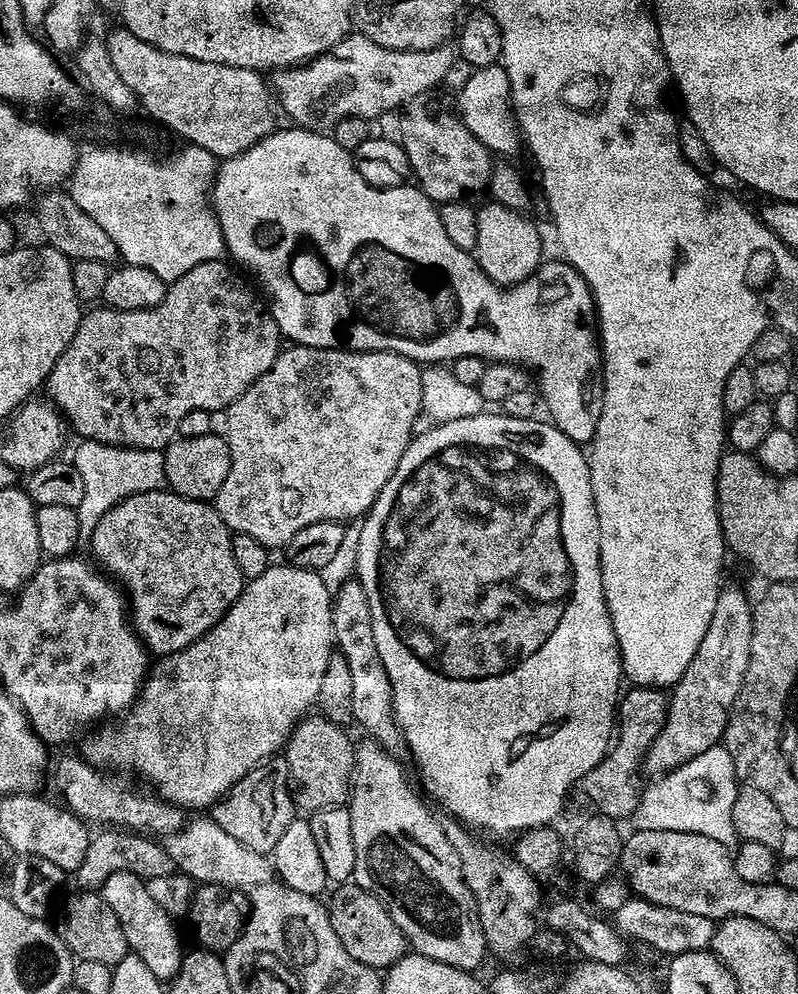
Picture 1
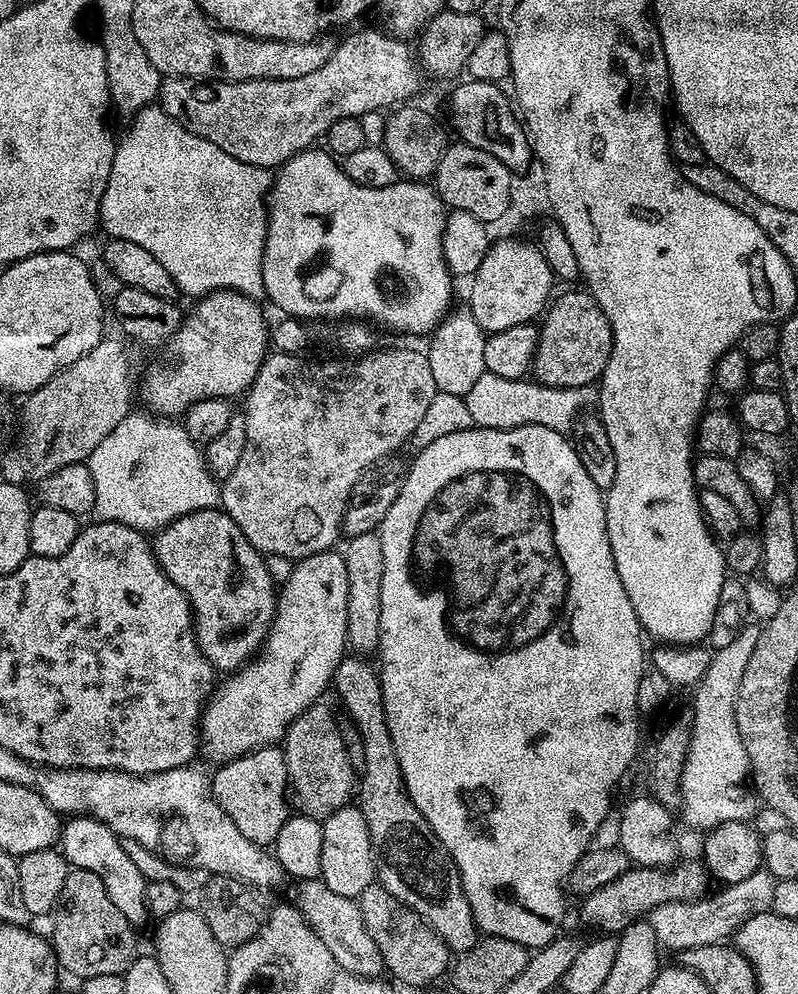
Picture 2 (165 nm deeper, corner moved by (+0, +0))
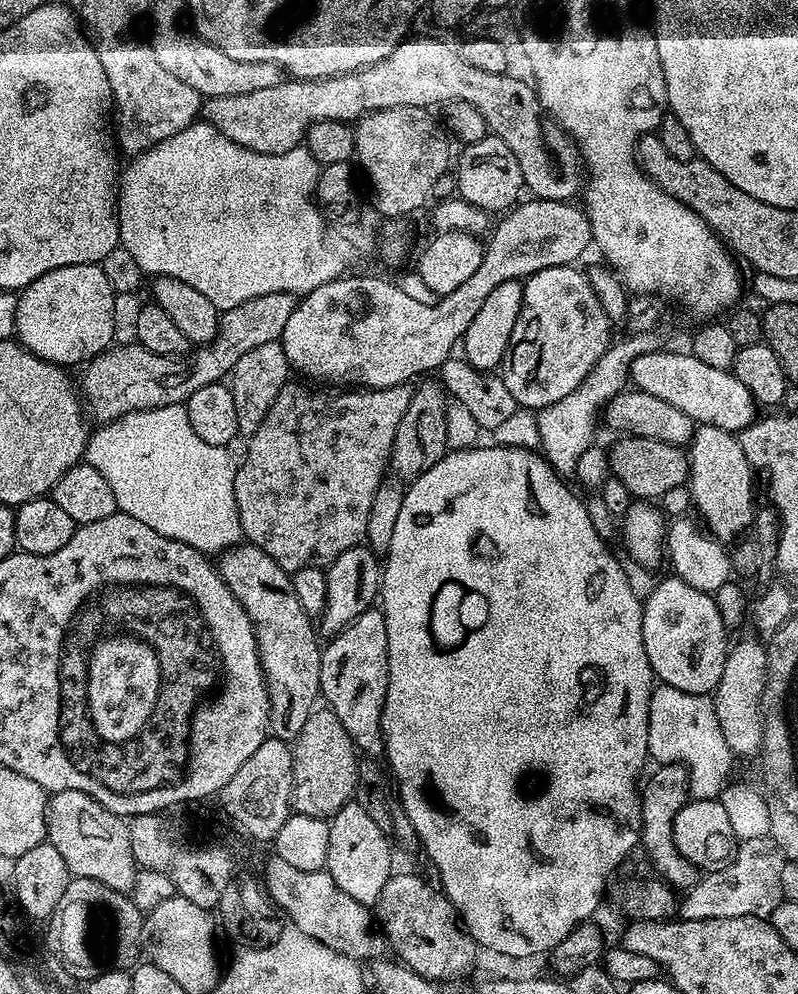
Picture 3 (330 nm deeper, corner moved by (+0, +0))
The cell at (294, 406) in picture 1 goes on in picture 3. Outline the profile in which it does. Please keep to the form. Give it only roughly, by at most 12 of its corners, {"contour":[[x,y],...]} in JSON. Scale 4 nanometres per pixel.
{"contour":[[289,382],[234,478],[290,574],[364,540],[408,384]]}

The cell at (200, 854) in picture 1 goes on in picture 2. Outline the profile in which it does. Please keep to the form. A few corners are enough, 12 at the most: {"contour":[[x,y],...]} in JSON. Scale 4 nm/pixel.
{"contour":[[301,880],[294,903],[351,976],[376,978],[382,954],[351,896]]}

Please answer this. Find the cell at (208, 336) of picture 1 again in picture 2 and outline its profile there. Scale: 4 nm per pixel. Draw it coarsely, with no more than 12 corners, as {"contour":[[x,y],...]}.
{"contour":[[195,301],[138,400],[180,418],[247,393],[270,352],[257,301]]}

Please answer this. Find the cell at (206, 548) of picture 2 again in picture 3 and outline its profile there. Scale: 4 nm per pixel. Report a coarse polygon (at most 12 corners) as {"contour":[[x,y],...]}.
{"contour":[[258,546],[219,553],[256,631],[271,735],[321,699],[322,644],[290,573]]}

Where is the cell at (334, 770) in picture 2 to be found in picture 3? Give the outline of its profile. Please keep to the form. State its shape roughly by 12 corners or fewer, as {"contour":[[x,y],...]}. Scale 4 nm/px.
{"contour":[[327,706],[292,748],[292,809],[330,820],[354,797],[358,749]]}

